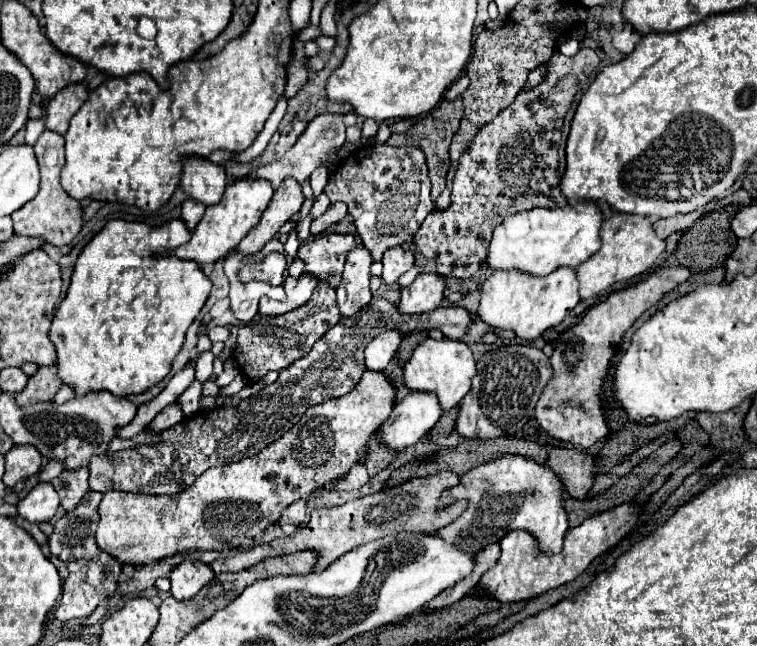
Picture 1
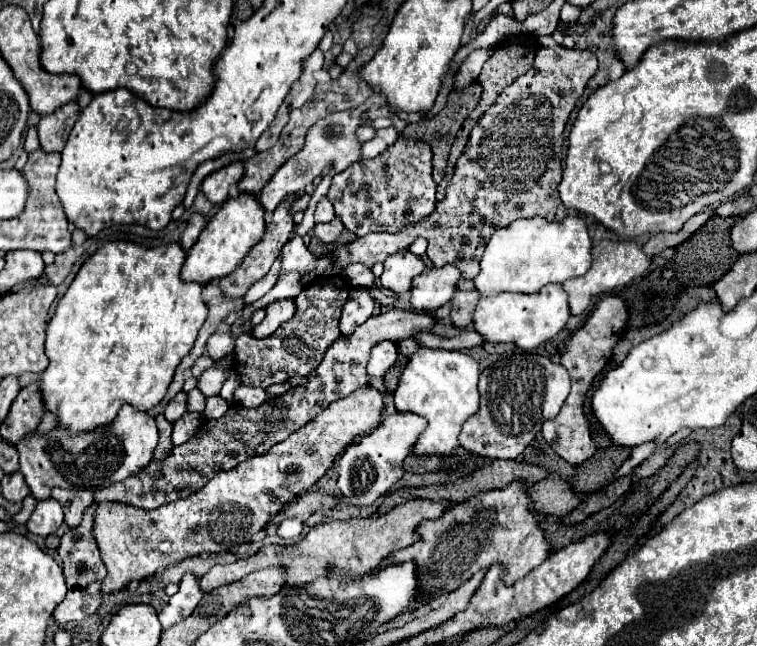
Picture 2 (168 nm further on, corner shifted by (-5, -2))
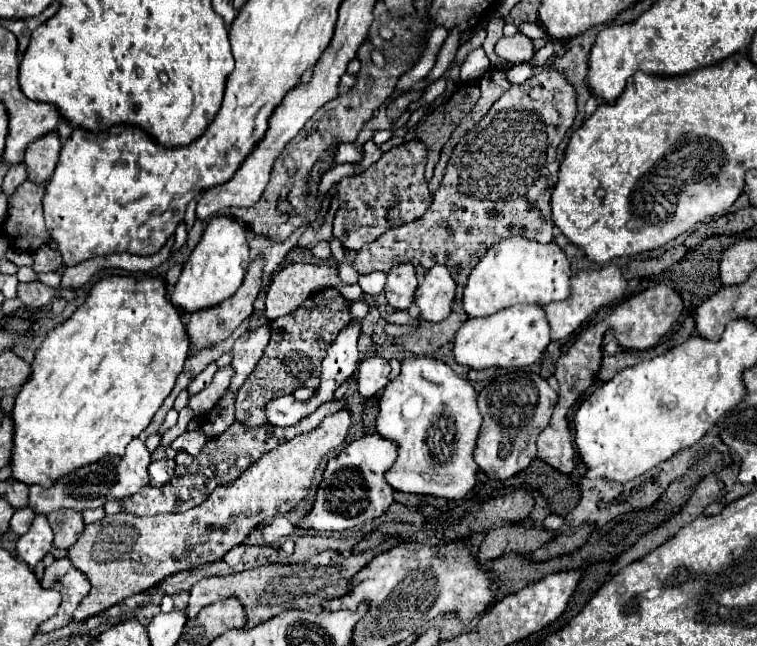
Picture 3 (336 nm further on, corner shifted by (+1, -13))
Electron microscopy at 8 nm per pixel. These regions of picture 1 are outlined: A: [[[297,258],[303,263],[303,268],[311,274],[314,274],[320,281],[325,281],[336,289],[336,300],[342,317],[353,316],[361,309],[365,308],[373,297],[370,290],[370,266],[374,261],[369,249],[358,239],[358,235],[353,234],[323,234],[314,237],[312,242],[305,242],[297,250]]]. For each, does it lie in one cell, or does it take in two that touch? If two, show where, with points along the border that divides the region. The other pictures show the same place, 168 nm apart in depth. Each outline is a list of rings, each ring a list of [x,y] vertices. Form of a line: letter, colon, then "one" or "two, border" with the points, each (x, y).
A: two, border (360, 242), (346, 255), (341, 278), (335, 286), (336, 288)

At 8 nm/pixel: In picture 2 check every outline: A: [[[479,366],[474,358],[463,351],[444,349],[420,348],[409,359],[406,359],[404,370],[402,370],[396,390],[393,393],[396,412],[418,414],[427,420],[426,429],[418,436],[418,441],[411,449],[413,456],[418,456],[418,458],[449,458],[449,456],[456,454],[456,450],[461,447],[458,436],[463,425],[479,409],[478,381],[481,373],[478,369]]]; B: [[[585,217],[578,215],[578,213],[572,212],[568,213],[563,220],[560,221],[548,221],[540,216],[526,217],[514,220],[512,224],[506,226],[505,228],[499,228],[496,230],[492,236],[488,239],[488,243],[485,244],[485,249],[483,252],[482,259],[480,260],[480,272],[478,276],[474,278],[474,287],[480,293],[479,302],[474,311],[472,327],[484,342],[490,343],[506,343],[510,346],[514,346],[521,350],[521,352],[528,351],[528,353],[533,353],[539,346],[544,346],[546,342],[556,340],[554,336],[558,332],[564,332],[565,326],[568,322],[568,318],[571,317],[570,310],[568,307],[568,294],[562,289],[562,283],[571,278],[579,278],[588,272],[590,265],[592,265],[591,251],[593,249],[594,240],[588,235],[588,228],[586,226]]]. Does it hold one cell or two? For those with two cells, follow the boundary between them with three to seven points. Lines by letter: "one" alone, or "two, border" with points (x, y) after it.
A: one
B: two, border (561, 284), (549, 283), (531, 293), (506, 291), (480, 297)

